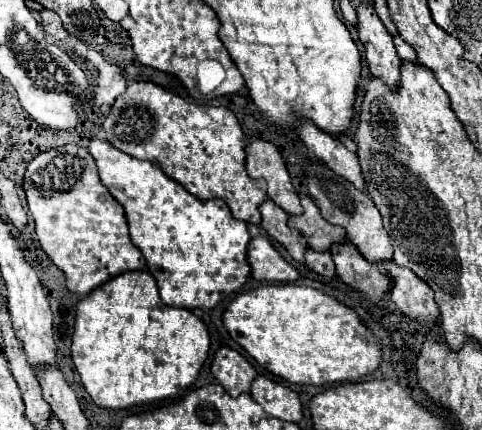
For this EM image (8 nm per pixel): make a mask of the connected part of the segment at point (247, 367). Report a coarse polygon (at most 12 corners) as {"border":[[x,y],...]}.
{"border":[[237,350],[215,352],[211,374],[231,396],[249,392],[255,368]]}

